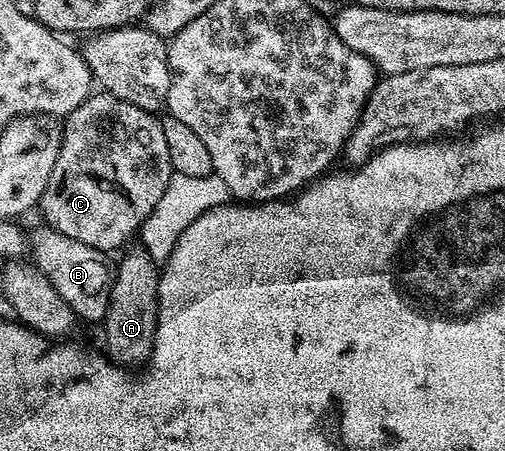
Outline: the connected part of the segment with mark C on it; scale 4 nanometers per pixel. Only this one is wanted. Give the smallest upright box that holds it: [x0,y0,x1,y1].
[38,90,173,254]

